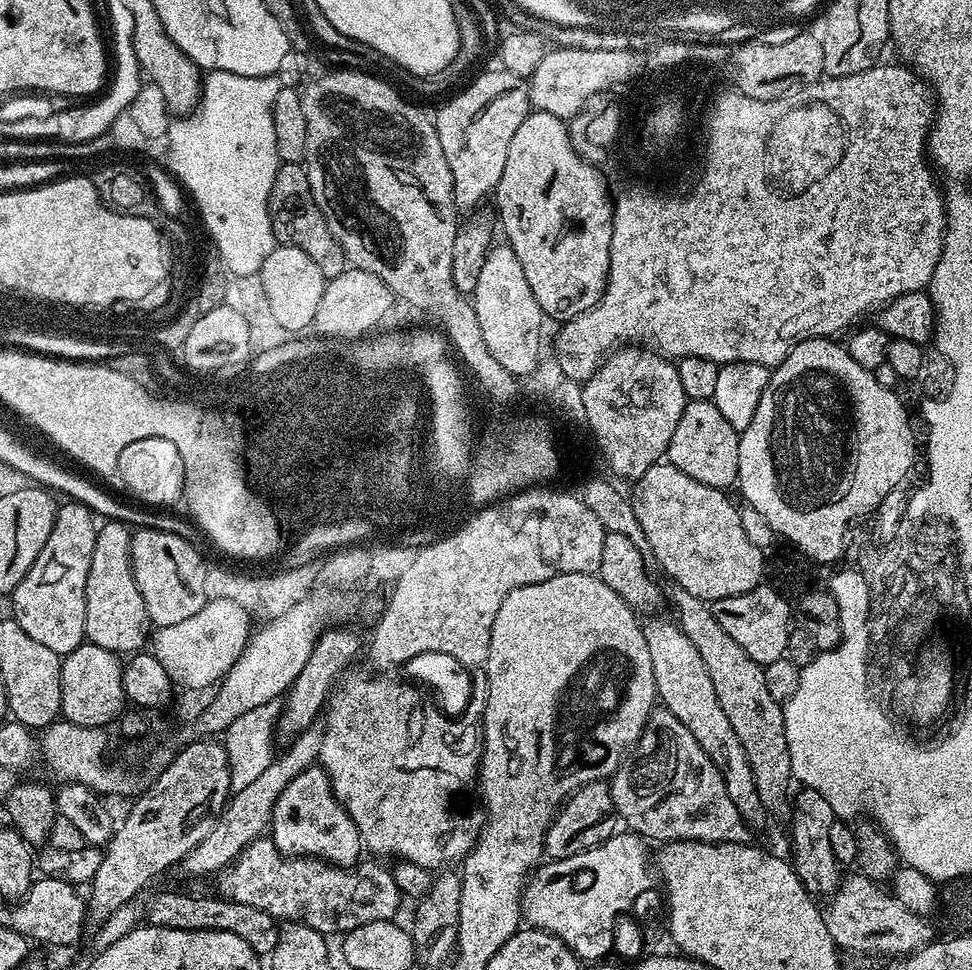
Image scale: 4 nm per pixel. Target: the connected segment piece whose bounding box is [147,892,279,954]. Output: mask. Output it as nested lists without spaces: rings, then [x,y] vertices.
[[[156,892],[148,900],[147,923],[154,928],[178,930],[226,930],[238,934],[258,954],[270,954],[279,940],[277,921],[270,914],[249,904],[225,900],[219,894],[191,896],[188,892]]]

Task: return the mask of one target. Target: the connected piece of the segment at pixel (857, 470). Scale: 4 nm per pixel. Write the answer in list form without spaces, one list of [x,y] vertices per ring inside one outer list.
[[[815,336],[813,340],[797,340],[792,345],[786,358],[781,364],[775,365],[771,369],[768,377],[766,390],[762,390],[762,398],[758,401],[758,410],[754,410],[754,418],[750,418],[750,426],[740,433],[738,442],[738,474],[736,479],[740,492],[744,495],[743,503],[754,510],[769,523],[777,537],[785,536],[787,543],[794,548],[796,545],[804,545],[812,556],[817,556],[822,560],[832,559],[838,551],[837,544],[840,539],[842,525],[847,523],[849,516],[854,516],[864,509],[871,508],[872,504],[883,495],[890,487],[893,476],[902,474],[904,468],[908,466],[908,460],[901,453],[892,458],[892,442],[899,442],[900,447],[907,448],[911,443],[908,434],[908,425],[905,424],[904,413],[900,411],[900,406],[892,396],[888,394],[888,388],[878,386],[872,372],[867,372],[854,358],[850,358],[847,347],[843,343],[835,344],[837,341],[832,338]]]

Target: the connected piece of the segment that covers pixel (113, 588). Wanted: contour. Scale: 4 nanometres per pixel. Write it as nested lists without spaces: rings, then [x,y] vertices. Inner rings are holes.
[[[118,520],[101,523],[96,530],[94,558],[90,560],[90,574],[86,578],[86,626],[84,639],[102,650],[117,654],[135,654],[150,640],[150,621],[146,602],[138,594],[138,582],[132,573],[132,532],[129,525]]]

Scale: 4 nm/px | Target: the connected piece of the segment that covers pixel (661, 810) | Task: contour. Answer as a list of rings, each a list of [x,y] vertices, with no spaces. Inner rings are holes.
[[[663,706],[649,711],[640,739],[612,773],[610,787],[615,815],[621,816],[635,835],[649,841],[705,840],[711,844],[746,844],[753,839],[753,829],[738,814],[738,806],[734,806],[730,794],[726,794],[726,782],[722,782],[718,766],[714,766],[706,750],[694,742],[694,734],[690,734],[690,730]]]

